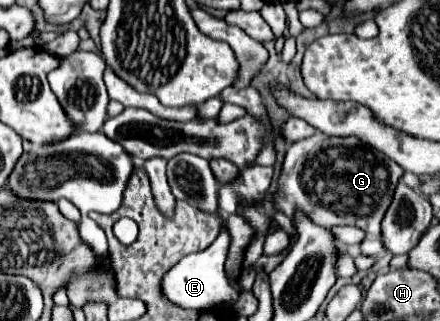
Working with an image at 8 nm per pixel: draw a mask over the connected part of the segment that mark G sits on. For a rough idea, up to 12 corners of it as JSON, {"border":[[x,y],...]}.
{"border":[[359,137],[289,145],[275,209],[379,239],[403,169]]}

